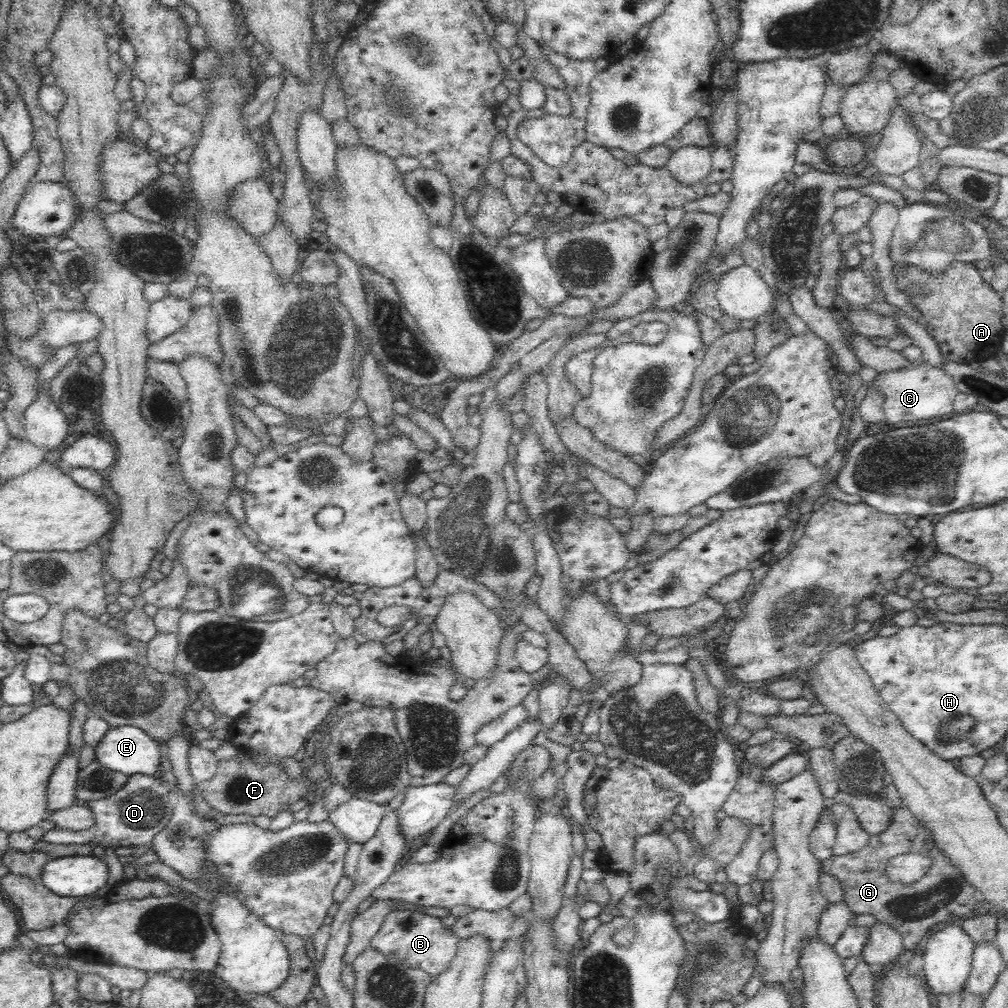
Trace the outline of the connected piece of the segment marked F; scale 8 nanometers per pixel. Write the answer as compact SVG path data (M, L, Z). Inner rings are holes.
M235 759L219 761L216 774L211 779L198 783L197 788L208 808L218 815L251 814L255 817L266 815L272 818L278 810L288 808L300 796L310 795L308 785L304 778L292 780L278 767L260 766L252 759L239 764Z

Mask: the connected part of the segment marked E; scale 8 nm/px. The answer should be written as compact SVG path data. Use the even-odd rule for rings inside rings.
M137 726L110 727L95 750L95 758L102 766L114 772L122 773L126 776L142 774L164 782L162 776L160 776L160 766L162 764L160 745L149 734L146 734L145 730L140 730Z

